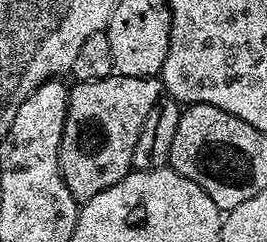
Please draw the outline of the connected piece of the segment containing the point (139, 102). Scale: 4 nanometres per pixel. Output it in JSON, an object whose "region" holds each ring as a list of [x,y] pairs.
{"region":[[[117,72],[104,80],[75,81],[73,85],[69,87],[60,142],[60,172],[68,192],[81,204],[130,173],[140,128],[144,128],[148,112],[163,97],[164,87],[157,77],[124,76]]]}

